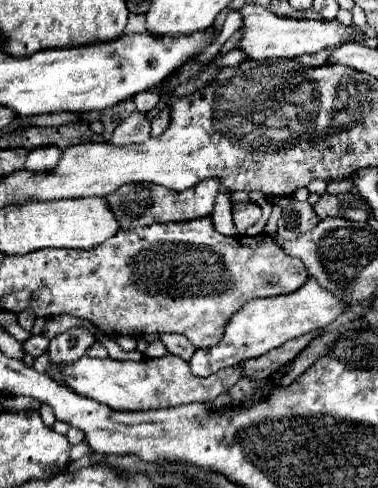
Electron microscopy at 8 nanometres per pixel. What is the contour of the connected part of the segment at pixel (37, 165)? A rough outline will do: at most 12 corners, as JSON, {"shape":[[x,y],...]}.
{"shape":[[56,146],[28,152],[28,172],[48,172],[62,156]]}

